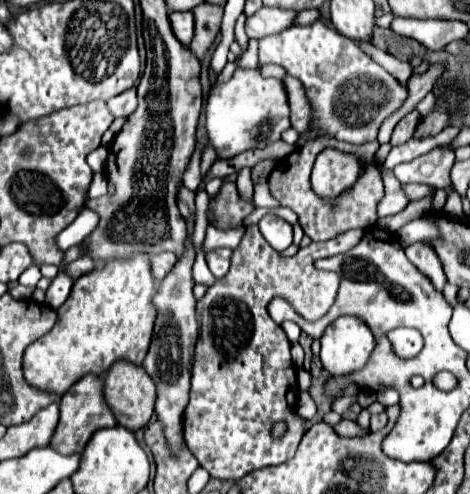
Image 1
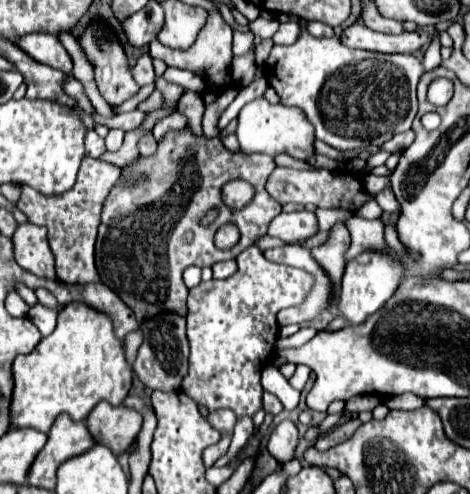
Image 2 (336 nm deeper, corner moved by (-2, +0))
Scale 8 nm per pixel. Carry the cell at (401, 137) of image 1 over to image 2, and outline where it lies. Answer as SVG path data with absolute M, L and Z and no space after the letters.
M408 130L408 132L402 132L402 134L396 134L394 138L390 138L384 146L382 146L382 150L386 150L386 152L402 152L408 144L412 144L414 142L414 132L412 130Z

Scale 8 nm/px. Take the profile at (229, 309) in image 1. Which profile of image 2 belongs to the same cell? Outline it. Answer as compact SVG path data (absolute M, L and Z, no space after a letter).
M250 246L238 254L238 272L226 280L208 280L194 286L188 294L188 342L190 368L182 382L182 392L206 406L210 412L218 408L232 408L238 416L254 416L262 408L260 370L272 362L278 340L276 314L282 308L300 304L312 288L312 276L300 268L274 264L264 258L262 250Z

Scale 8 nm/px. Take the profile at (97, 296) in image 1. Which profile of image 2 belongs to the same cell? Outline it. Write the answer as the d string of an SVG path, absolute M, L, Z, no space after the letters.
M72 302L58 312L58 324L54 332L42 338L34 348L34 352L18 356L14 360L12 374L14 374L14 390L12 390L12 404L10 404L12 406L10 424L16 428L34 428L40 432L48 432L58 414L68 414L72 420L78 422L84 420L90 414L90 410L102 400L110 402L112 406L120 406L128 396L134 372L124 358L122 340L114 336L112 320L106 314L82 302Z

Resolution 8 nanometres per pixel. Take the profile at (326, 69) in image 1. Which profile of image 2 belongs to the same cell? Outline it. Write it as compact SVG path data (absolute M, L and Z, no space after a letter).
M298 20L300 36L290 46L274 46L266 60L266 80L278 92L284 106L304 110L310 124L316 128L316 138L336 150L356 150L366 146L382 146L392 136L410 130L418 110L416 84L424 74L422 62L412 54L380 54L368 50L346 48L336 36L316 38L306 30L306 20Z

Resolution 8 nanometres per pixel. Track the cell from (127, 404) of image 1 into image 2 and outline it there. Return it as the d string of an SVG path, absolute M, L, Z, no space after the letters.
M100 402L88 414L86 426L96 444L112 448L112 452L118 456L136 442L142 416L126 406L110 406L108 402Z

